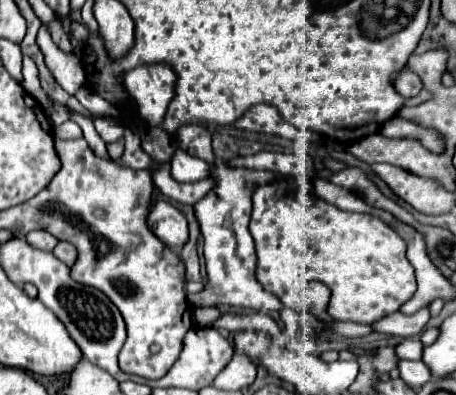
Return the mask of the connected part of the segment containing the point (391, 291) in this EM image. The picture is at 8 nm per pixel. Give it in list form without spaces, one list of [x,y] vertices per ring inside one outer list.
[[[305,178],[295,180],[295,184],[265,184],[253,194],[253,214],[249,232],[255,240],[257,252],[257,280],[267,292],[273,292],[285,306],[295,306],[299,290],[311,282],[319,280],[331,290],[331,300],[327,314],[335,320],[353,320],[361,324],[373,324],[383,316],[397,312],[401,304],[413,298],[417,284],[413,266],[405,258],[405,240],[383,220],[371,214],[351,214],[341,212],[333,204],[317,198],[311,192],[311,182]]]

